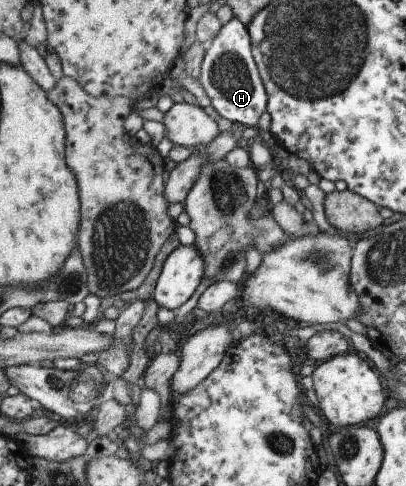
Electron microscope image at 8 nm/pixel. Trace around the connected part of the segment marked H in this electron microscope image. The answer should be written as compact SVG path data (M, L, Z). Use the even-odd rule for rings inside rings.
M236 18L221 24L214 38L205 45L199 82L210 100L210 106L220 117L235 123L236 127L256 127L258 119L265 112L267 99L250 51L246 28Z

